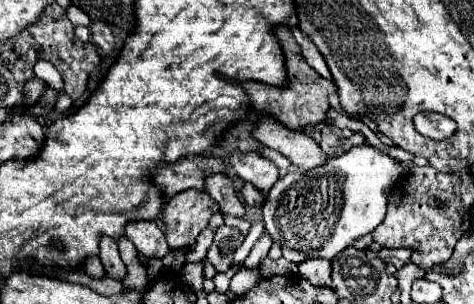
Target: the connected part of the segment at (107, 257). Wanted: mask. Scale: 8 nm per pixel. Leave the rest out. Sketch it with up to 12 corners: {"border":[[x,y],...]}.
{"border":[[101,236],[99,258],[109,278],[121,280],[121,262],[117,242]]}

